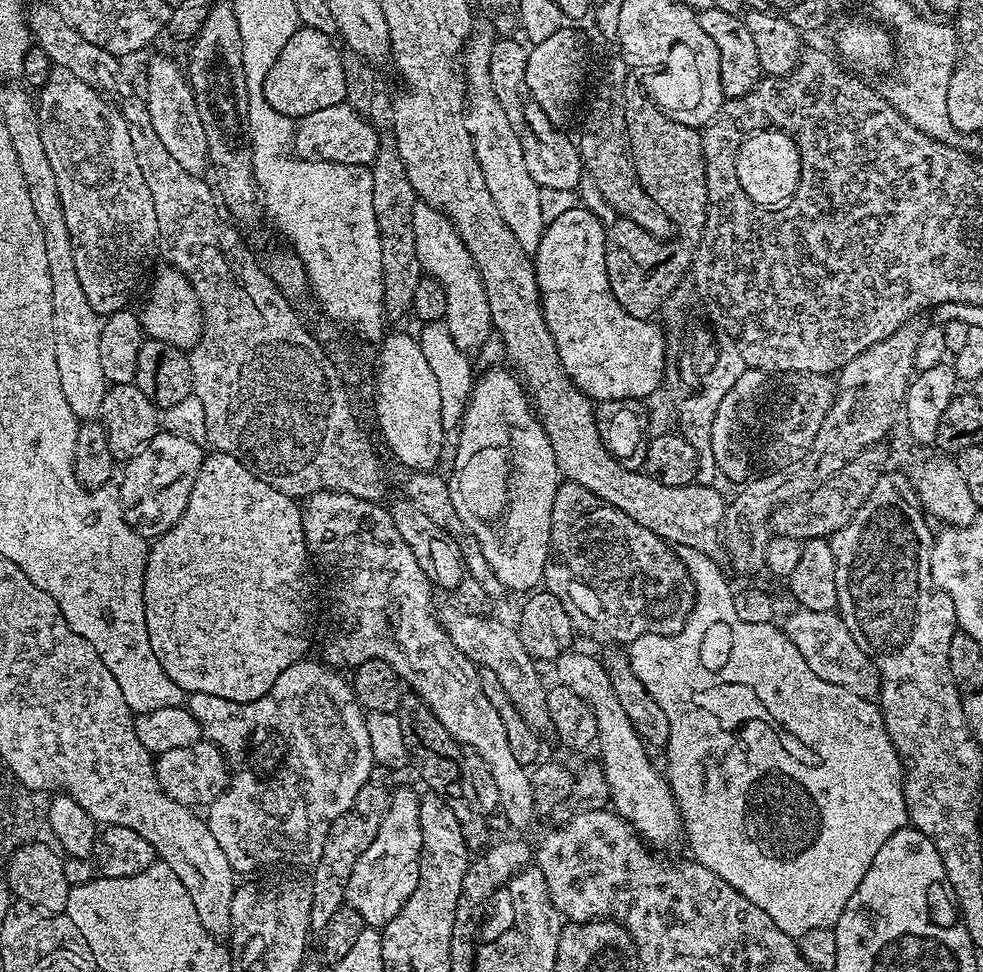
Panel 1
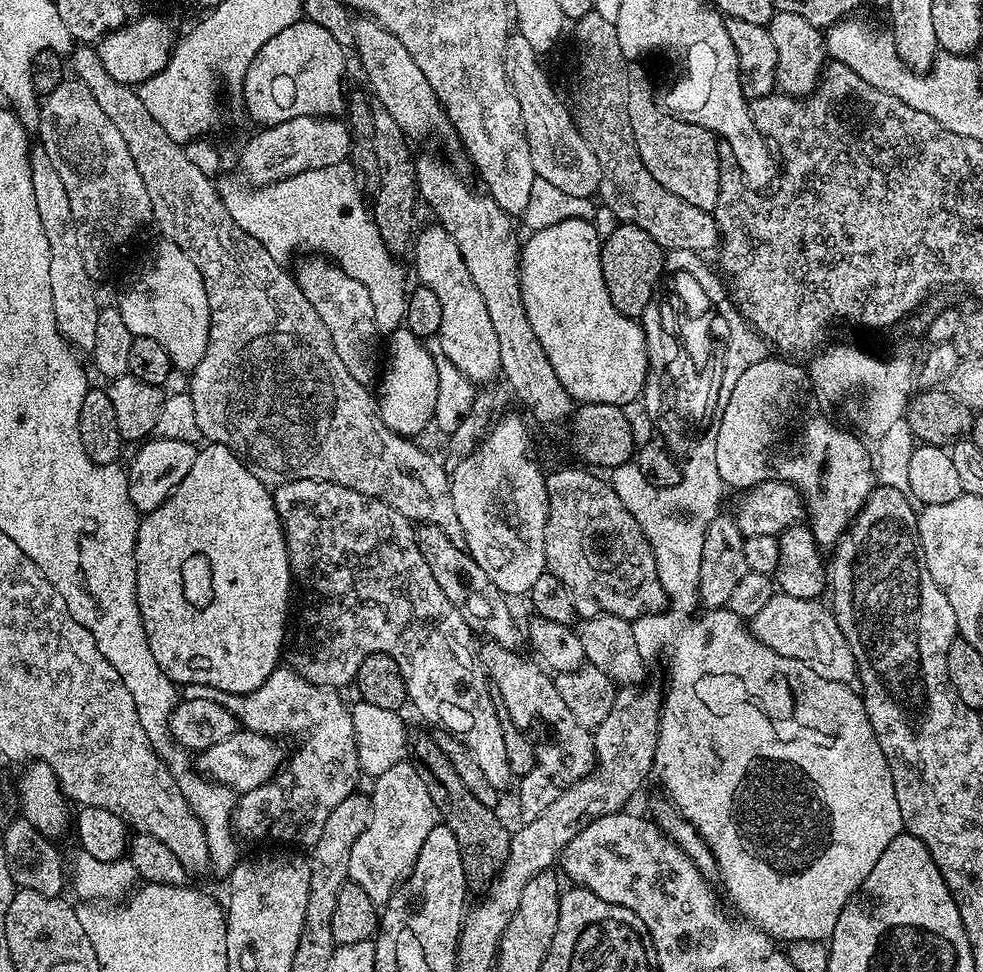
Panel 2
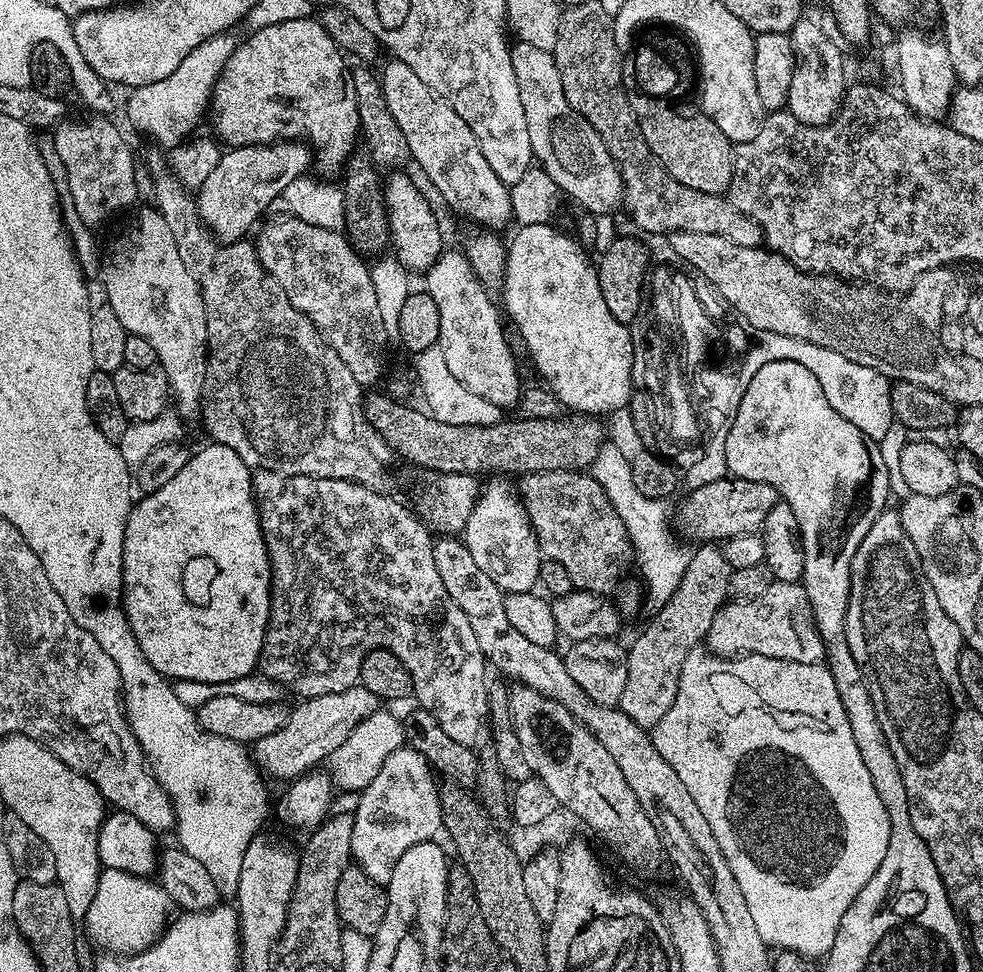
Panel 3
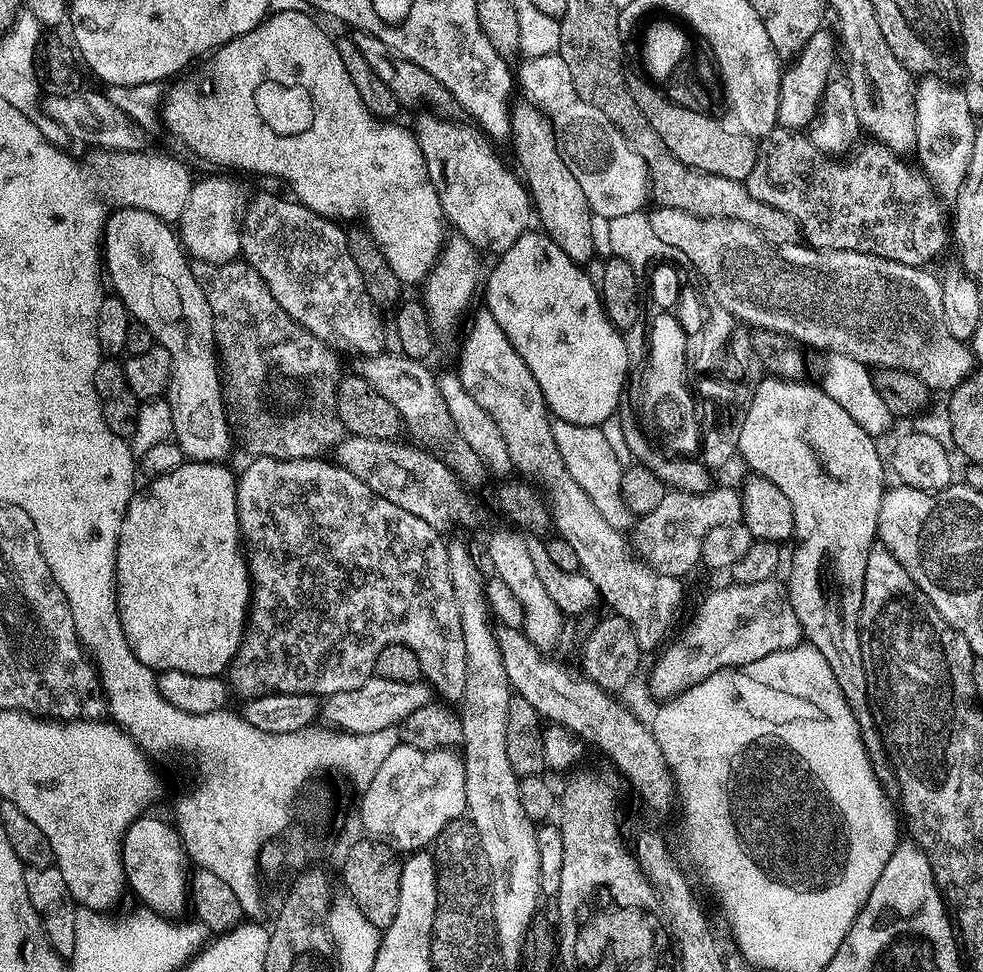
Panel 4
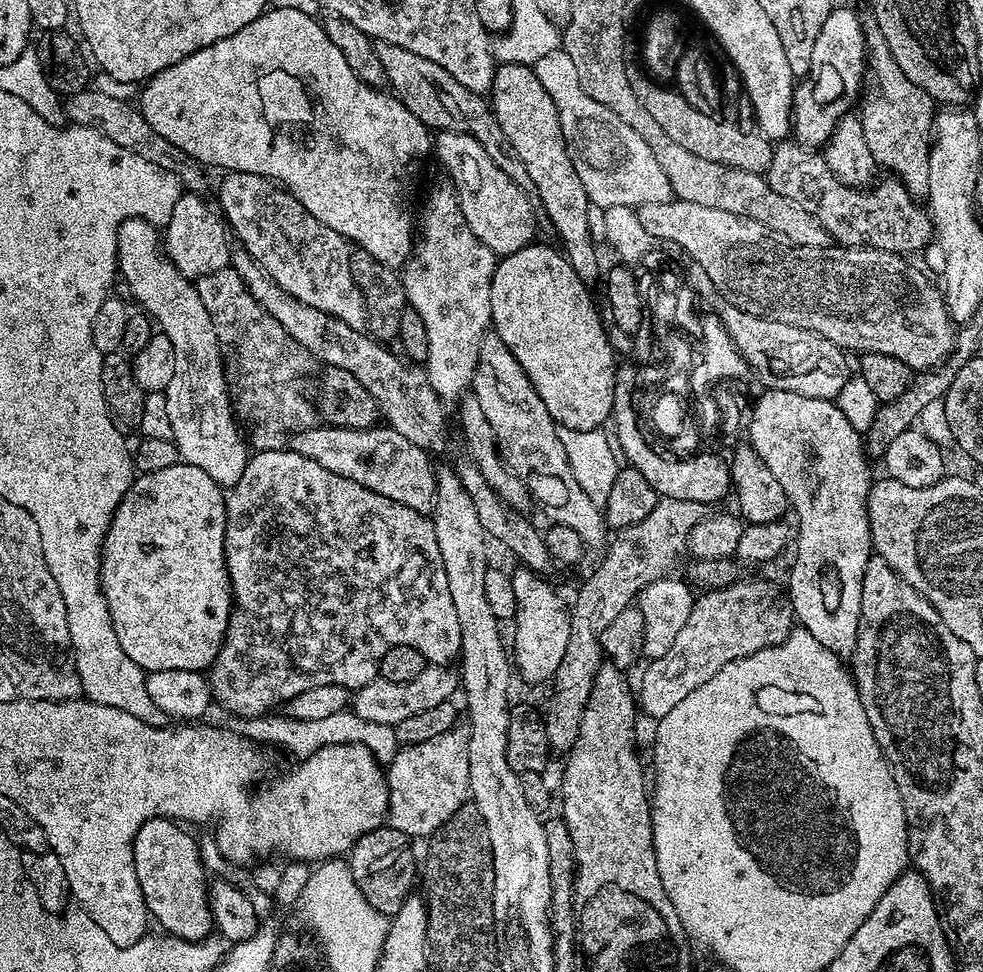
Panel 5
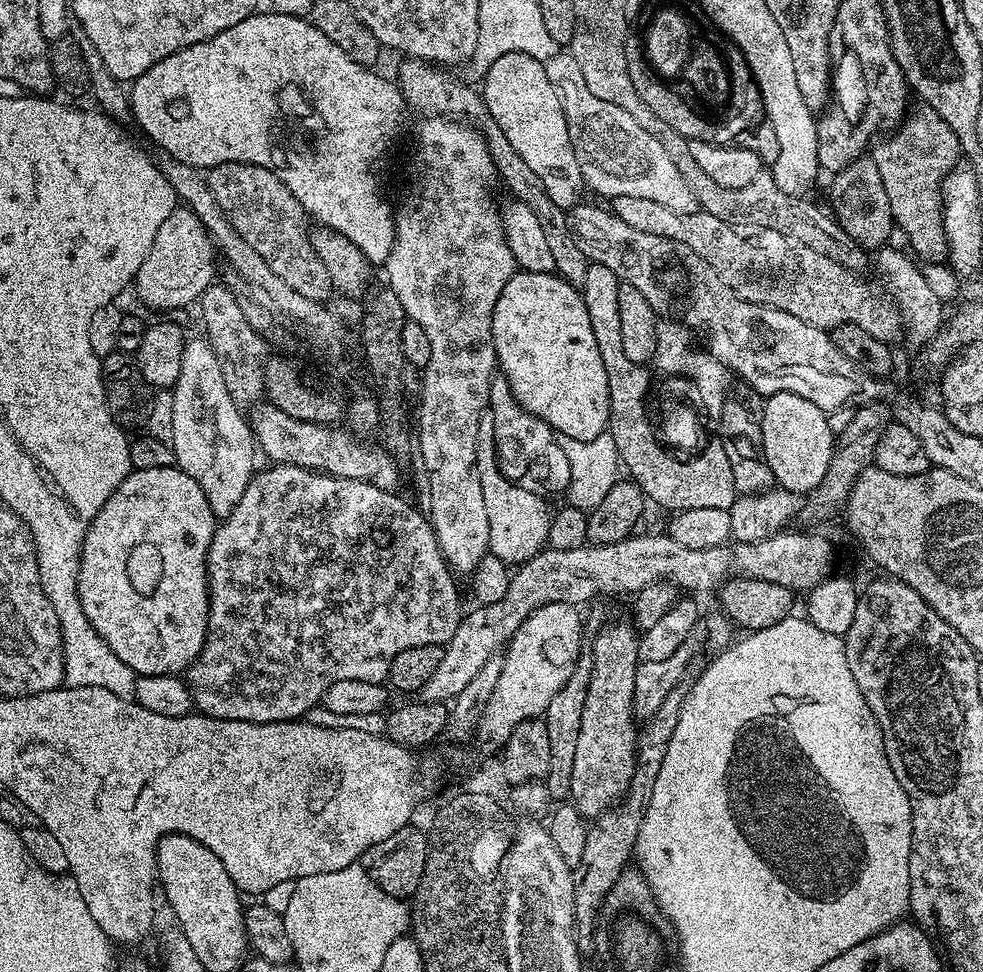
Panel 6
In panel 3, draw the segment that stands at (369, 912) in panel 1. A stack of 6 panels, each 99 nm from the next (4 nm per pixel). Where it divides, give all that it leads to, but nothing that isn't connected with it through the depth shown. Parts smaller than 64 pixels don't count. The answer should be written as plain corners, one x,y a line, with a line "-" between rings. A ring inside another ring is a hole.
400,752
390,754
382,770
374,777
374,782
366,786
364,791
359,793
360,800
354,807
354,830
350,838
352,847
352,860
355,867
364,871
369,878
378,885
386,886
394,874
394,866
398,866
398,858
410,850
410,846
418,846
418,842
426,842
433,839
441,831
444,818
442,806
440,805
440,784
437,773
433,772
425,760
411,758
412,760
400,760

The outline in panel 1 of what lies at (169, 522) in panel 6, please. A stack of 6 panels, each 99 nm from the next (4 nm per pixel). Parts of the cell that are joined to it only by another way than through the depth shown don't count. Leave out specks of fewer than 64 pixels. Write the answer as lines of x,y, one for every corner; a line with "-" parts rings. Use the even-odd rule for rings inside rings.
213,451
205,455
202,470
198,470
198,478
194,478
194,490
190,490
190,502
186,502
186,510
182,510
182,518
166,534
155,537
148,550
148,561
144,571
144,613
146,614
146,630
148,641
158,658
160,668
166,670
169,679
185,694
214,694
218,698
226,698
230,702
245,704
254,702
278,682
278,674
286,670
286,666
294,666
305,659
308,648
308,616
304,613
304,596
300,587
304,584
304,567
309,567
310,557
306,538
302,530
301,505
293,497
282,490
262,482
238,458
225,452

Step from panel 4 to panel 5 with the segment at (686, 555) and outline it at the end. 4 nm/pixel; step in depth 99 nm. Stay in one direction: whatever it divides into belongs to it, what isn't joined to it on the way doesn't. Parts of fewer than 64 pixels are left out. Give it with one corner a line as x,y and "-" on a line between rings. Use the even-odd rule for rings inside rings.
659,497
654,510
650,510
650,514
646,514
646,518
642,518
642,522
634,522
634,526
621,528
613,535
616,537
613,538
612,545
610,545
611,540
607,545
608,553
601,558
600,565
585,578
584,585
577,590
576,601
571,601
570,604
572,617
570,618
570,639
566,641
566,655
562,657
562,663
558,666
554,677
556,689
552,692
552,701
548,704
548,712
546,708
543,713
546,738
549,749
553,753
568,753
578,738
578,730
582,726
582,714
586,710
586,702
590,698
594,678
602,663
600,635
606,630
606,626
610,626
610,622
614,622
614,618
618,618
618,614
622,614
622,610
633,607
634,601
647,584
665,579
671,573
668,571
679,562
680,555
685,555
688,552
690,530
694,530
694,526
698,526
698,522
702,522
705,515
705,505
698,502
686,502
686,498

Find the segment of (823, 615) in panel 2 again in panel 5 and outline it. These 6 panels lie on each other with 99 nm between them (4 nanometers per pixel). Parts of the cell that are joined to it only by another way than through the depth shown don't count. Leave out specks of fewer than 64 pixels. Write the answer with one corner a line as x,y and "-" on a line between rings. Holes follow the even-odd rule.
740,578
730,586
713,588
700,595
695,597
690,610
690,619
686,622
686,626
682,626
682,631
670,646
669,652
662,654
662,658
657,660
648,660
645,663
644,673
640,676
638,708
643,715
645,712
646,715
653,716
653,721
659,722
663,716
670,714
670,710
674,710
674,706
678,706
678,702
682,702
682,698
686,698
686,694
690,694
694,690
698,690
698,686
710,682
710,678
714,678
714,674
718,674
718,670
722,670
722,666
726,666
738,658
752,656
770,644
781,644
794,627
791,602
781,589
779,592
768,580

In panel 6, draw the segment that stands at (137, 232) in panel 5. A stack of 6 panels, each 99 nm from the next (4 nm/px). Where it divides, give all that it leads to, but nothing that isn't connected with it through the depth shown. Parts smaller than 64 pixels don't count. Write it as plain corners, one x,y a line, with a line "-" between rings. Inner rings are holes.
189,339
182,354
182,374
178,374
176,387
171,389
174,402
174,438
172,449
176,455
175,467
180,468
206,494
210,510
223,518
238,506
238,498
257,471
258,445
252,435
241,405
226,390
226,378
218,366
218,358
207,339

